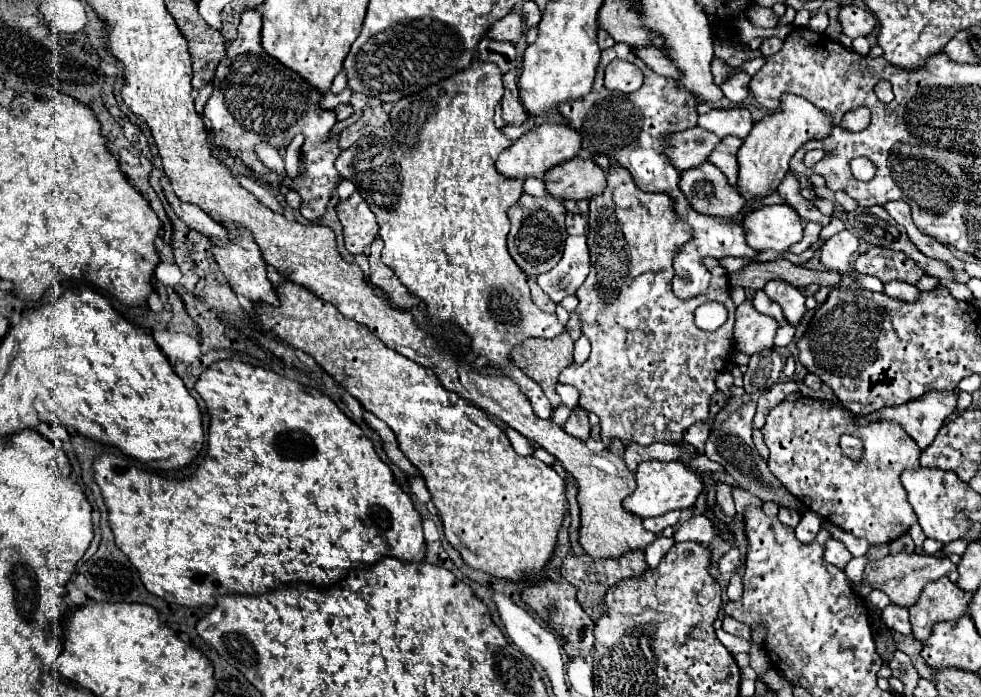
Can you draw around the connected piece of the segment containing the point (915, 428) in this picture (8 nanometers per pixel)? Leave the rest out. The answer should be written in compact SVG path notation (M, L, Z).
M928 392L926 396L912 400L908 404L892 406L892 408L880 408L872 414L852 414L854 424L864 426L874 420L894 420L898 422L908 436L916 440L920 448L926 448L932 444L932 440L938 434L938 428L944 424L944 420L956 410L956 398L954 392Z

